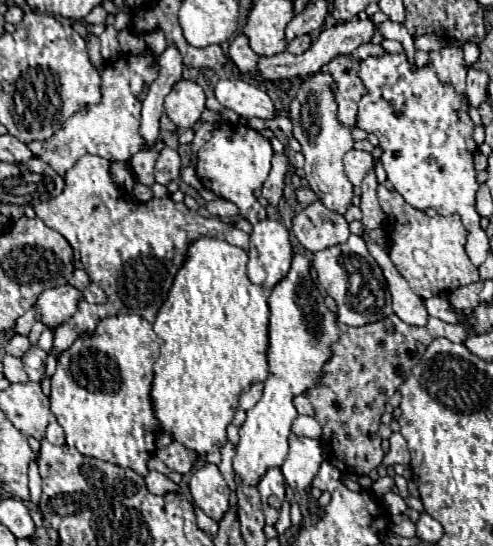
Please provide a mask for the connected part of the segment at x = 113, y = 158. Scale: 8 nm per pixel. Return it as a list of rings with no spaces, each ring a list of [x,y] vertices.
[[[124,56],[108,66],[104,66],[104,70],[100,72],[102,76],[102,102],[96,106],[88,106],[86,110],[76,112],[74,116],[70,116],[60,130],[56,130],[46,142],[44,142],[44,154],[40,156],[54,172],[58,172],[60,176],[64,176],[84,154],[98,154],[110,162],[128,162],[136,152],[146,150],[146,140],[140,136],[140,110],[142,104],[138,100],[138,94],[142,92],[144,84],[150,84],[158,74],[158,66],[152,64],[150,58],[144,56]]]

